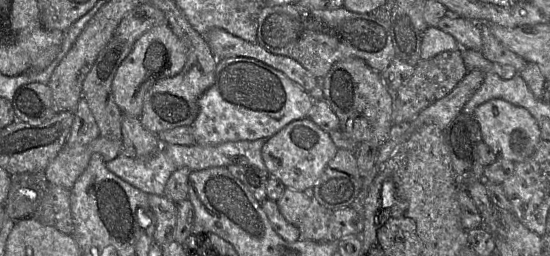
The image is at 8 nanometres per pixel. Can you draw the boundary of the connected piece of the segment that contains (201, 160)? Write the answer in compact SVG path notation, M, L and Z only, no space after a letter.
M267 139L228 141L218 145L177 145L162 144L161 148L147 158L132 158L124 152L113 160L105 162L106 168L137 189L147 194L163 195L170 175L180 167L188 167L192 171L200 171L211 167L227 167L229 165L254 166L268 173L262 158L262 147Z

